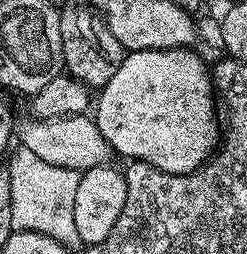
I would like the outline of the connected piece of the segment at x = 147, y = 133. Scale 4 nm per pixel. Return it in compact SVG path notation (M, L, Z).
M174 48L164 52L127 52L121 66L117 66L117 74L109 78L105 87L98 89L97 99L93 104L93 119L101 138L105 138L112 153L120 152L121 155L128 156L128 161L152 164L154 168L169 174L185 174L197 170L214 156L215 149L221 143L217 93L215 85L211 82L209 64L191 48Z

